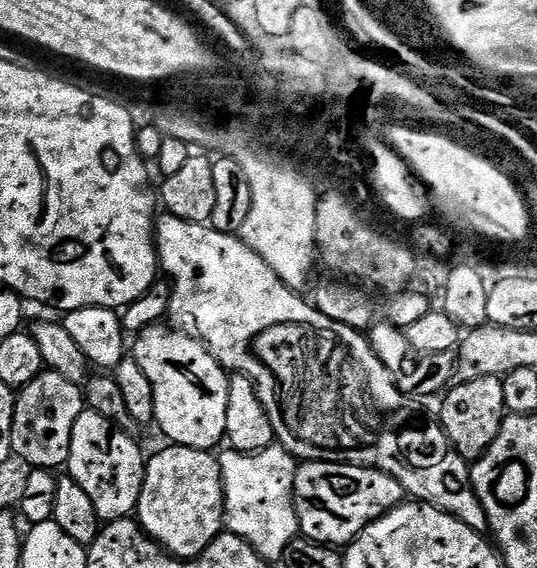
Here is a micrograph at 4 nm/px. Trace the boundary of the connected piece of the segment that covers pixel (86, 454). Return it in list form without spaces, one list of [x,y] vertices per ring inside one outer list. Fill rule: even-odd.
[[[87,409],[80,413],[80,417],[76,417],[76,425],[72,429],[68,475],[69,478],[77,481],[80,489],[84,489],[84,493],[88,493],[88,498],[92,501],[92,506],[96,509],[99,520],[103,524],[117,519],[129,519],[137,512],[140,493],[144,485],[147,456],[142,455],[134,438],[135,436],[131,432],[115,427],[112,421],[108,421],[108,417],[100,417],[100,413],[95,411]]]

